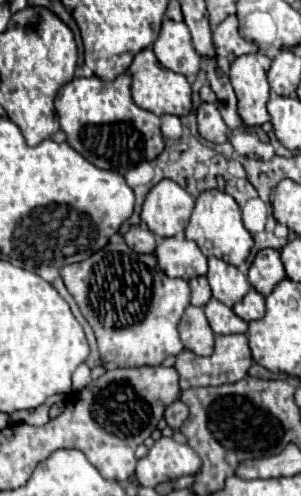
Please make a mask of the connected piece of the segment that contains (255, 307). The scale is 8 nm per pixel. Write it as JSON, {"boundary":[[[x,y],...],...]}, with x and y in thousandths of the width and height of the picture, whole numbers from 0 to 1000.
{"boundary":[[[834,585],[801,609],[787,609],[774,617],[774,629],[814,649],[874,641],[874,633],[880,633],[880,601],[854,585]]]}

